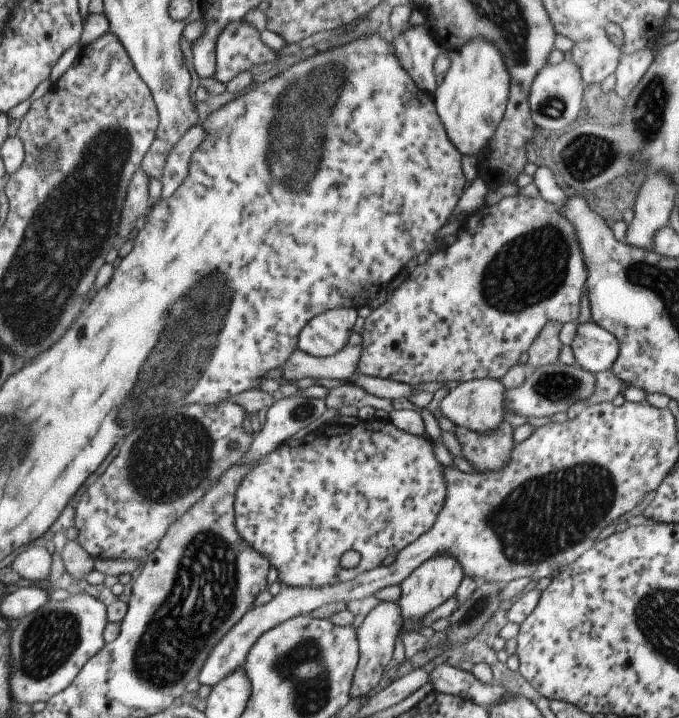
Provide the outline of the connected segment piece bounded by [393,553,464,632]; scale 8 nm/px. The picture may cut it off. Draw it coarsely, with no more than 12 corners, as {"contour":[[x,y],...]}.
{"contour":[[438,553],[395,589],[402,632],[457,594],[463,568]]}

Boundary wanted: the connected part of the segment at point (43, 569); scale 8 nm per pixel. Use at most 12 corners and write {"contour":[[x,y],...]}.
{"contour":[[28,546],[10,565],[21,577],[47,582],[50,546]]}

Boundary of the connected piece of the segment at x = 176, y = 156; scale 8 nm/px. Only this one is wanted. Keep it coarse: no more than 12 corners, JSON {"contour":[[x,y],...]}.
{"contour":[[194,125],[168,155],[162,199],[183,183],[207,132]]}

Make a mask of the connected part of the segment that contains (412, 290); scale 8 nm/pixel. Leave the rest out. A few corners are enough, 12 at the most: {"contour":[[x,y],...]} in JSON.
{"contour":[[542,197],[466,215],[365,318],[356,372],[502,378],[573,322],[586,262]]}

